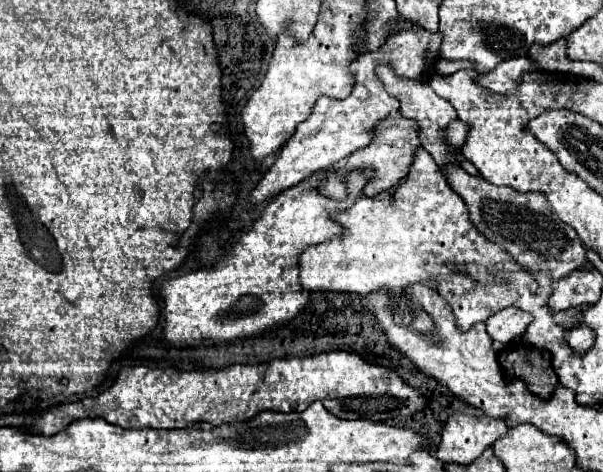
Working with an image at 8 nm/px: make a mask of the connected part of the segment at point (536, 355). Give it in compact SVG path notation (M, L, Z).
M513 343L511 347L501 349L497 357L509 381L521 379L527 389L541 399L549 399L559 385L557 373L551 365L551 355L543 349L529 343Z

